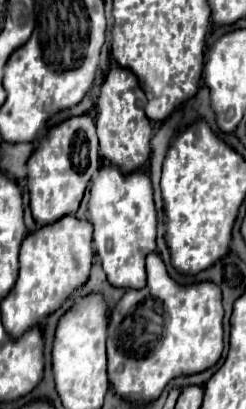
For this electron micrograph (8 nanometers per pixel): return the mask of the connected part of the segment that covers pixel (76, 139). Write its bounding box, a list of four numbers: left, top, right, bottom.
[27,114,99,226]

